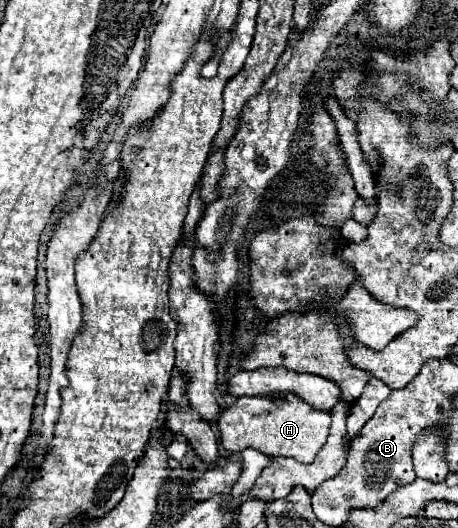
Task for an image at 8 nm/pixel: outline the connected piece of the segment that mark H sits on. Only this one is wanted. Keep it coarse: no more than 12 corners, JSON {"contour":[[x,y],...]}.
{"contour":[[294,393],[220,413],[228,453],[254,447],[310,463],[330,411]]}

